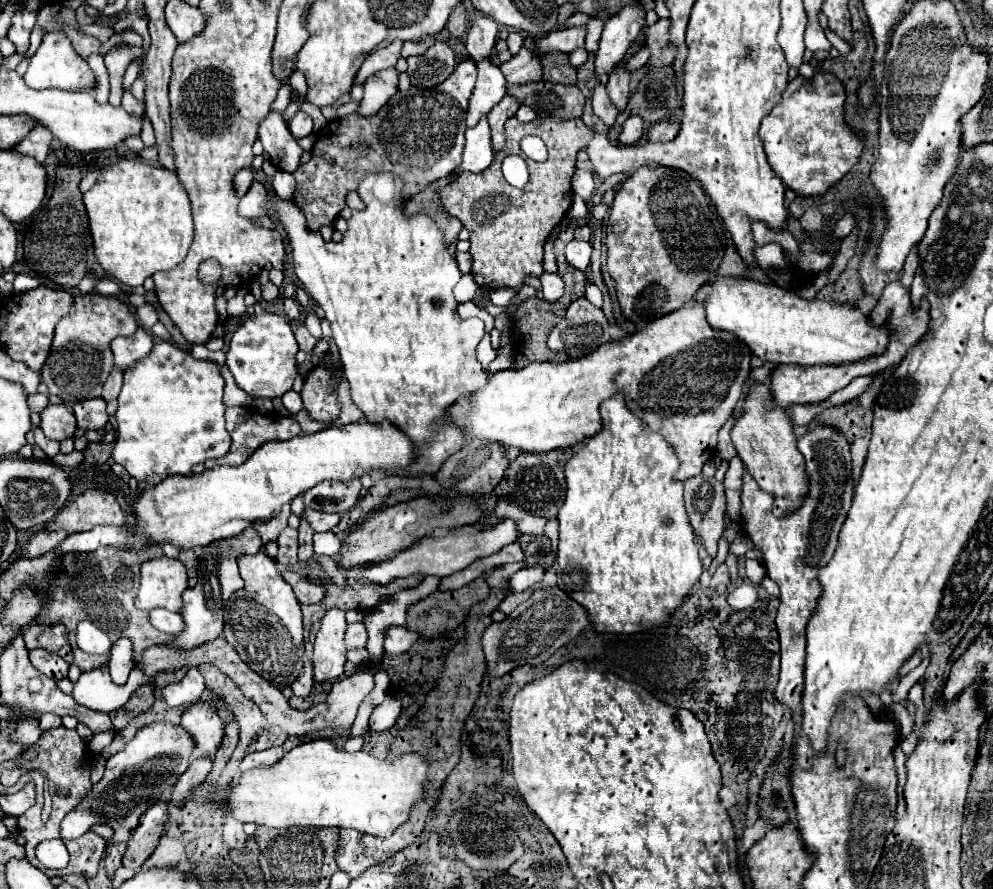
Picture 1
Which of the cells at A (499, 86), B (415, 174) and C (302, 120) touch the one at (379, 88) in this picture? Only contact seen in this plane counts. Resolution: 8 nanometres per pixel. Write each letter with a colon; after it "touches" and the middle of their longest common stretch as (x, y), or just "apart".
A: apart
B: touches (379, 108)
C: apart

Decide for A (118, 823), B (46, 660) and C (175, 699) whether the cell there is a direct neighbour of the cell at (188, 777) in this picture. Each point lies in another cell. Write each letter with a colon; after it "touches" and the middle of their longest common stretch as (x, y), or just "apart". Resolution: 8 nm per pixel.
A: touches (184, 771)
B: apart
C: apart

